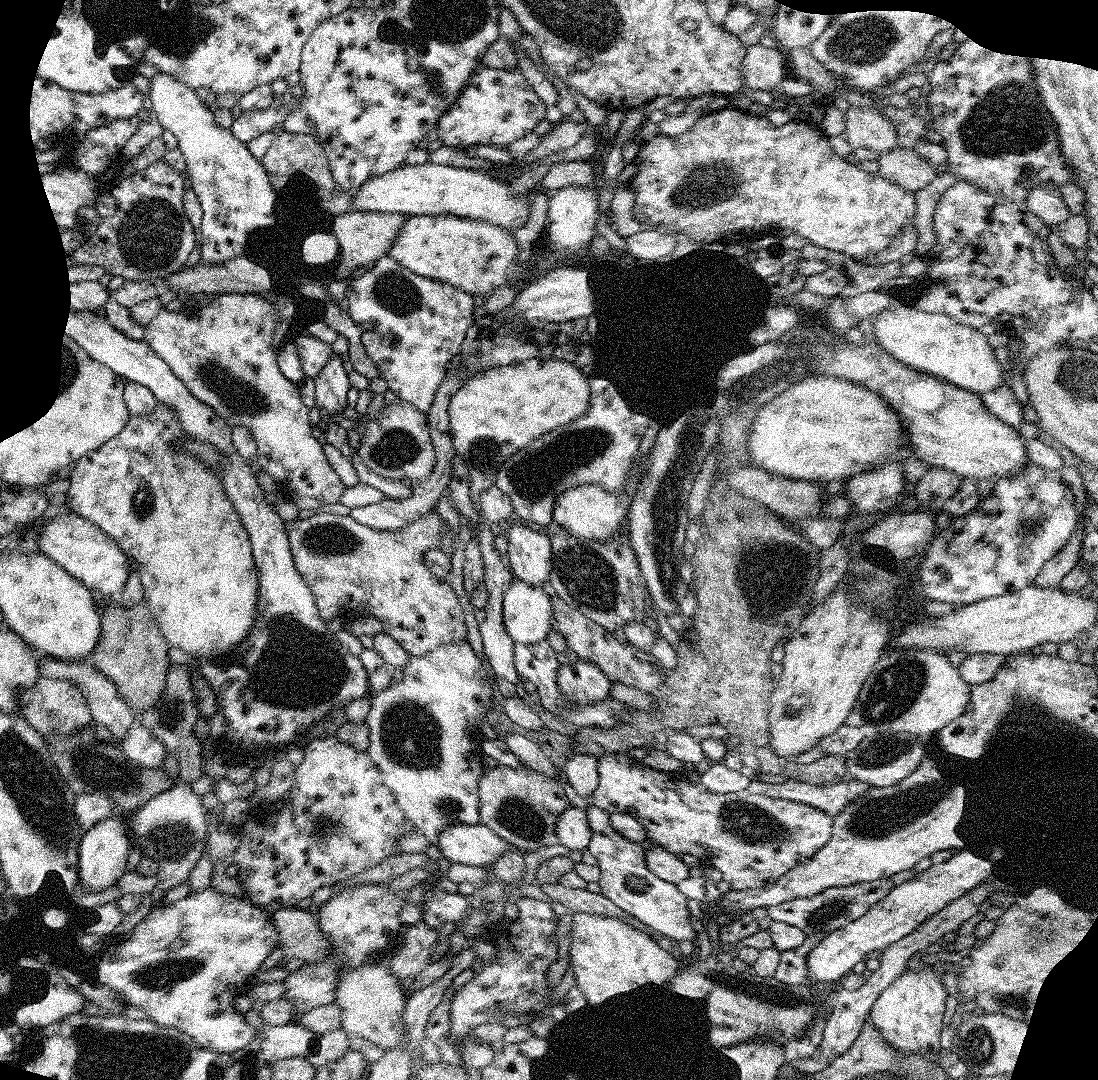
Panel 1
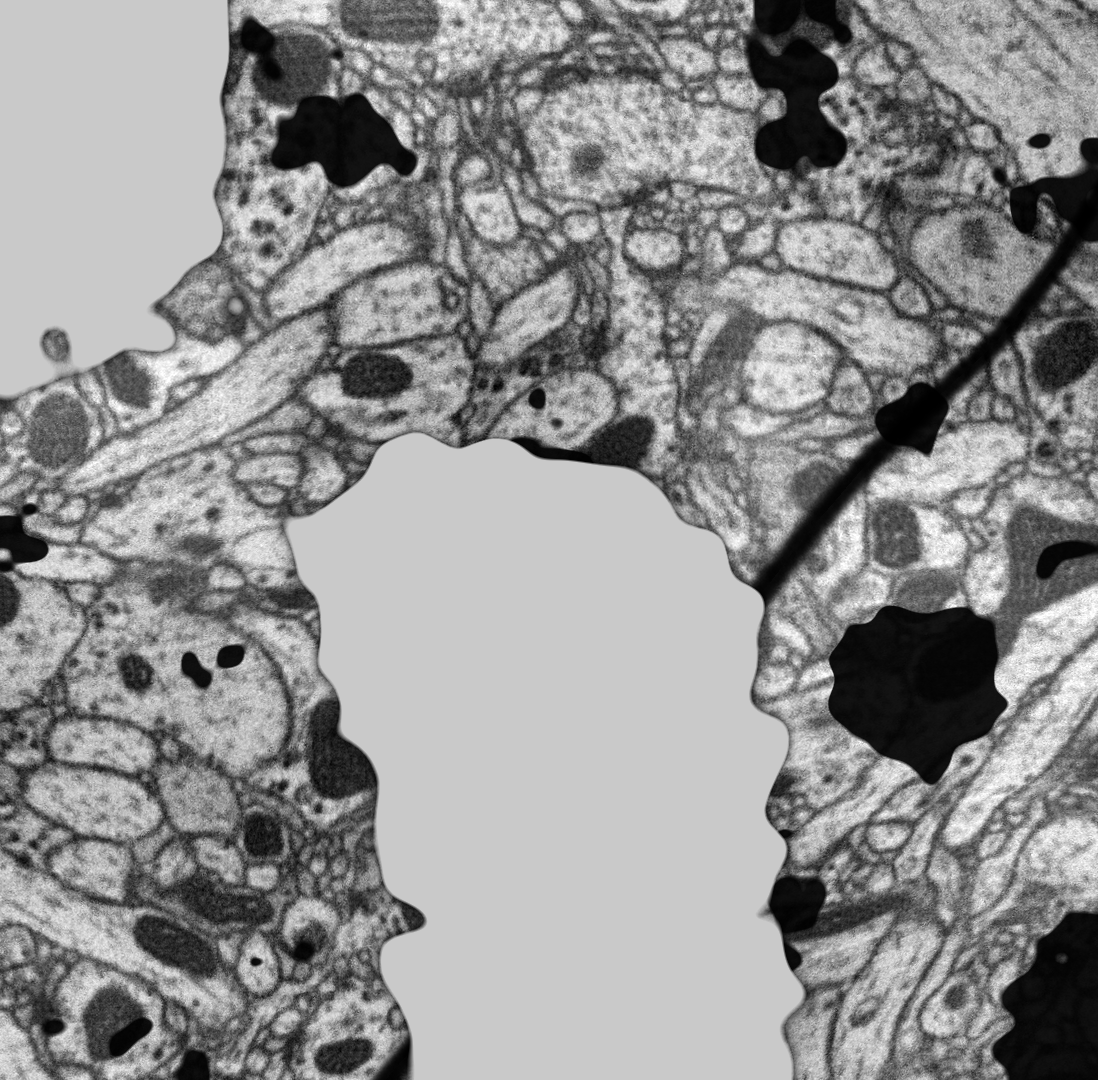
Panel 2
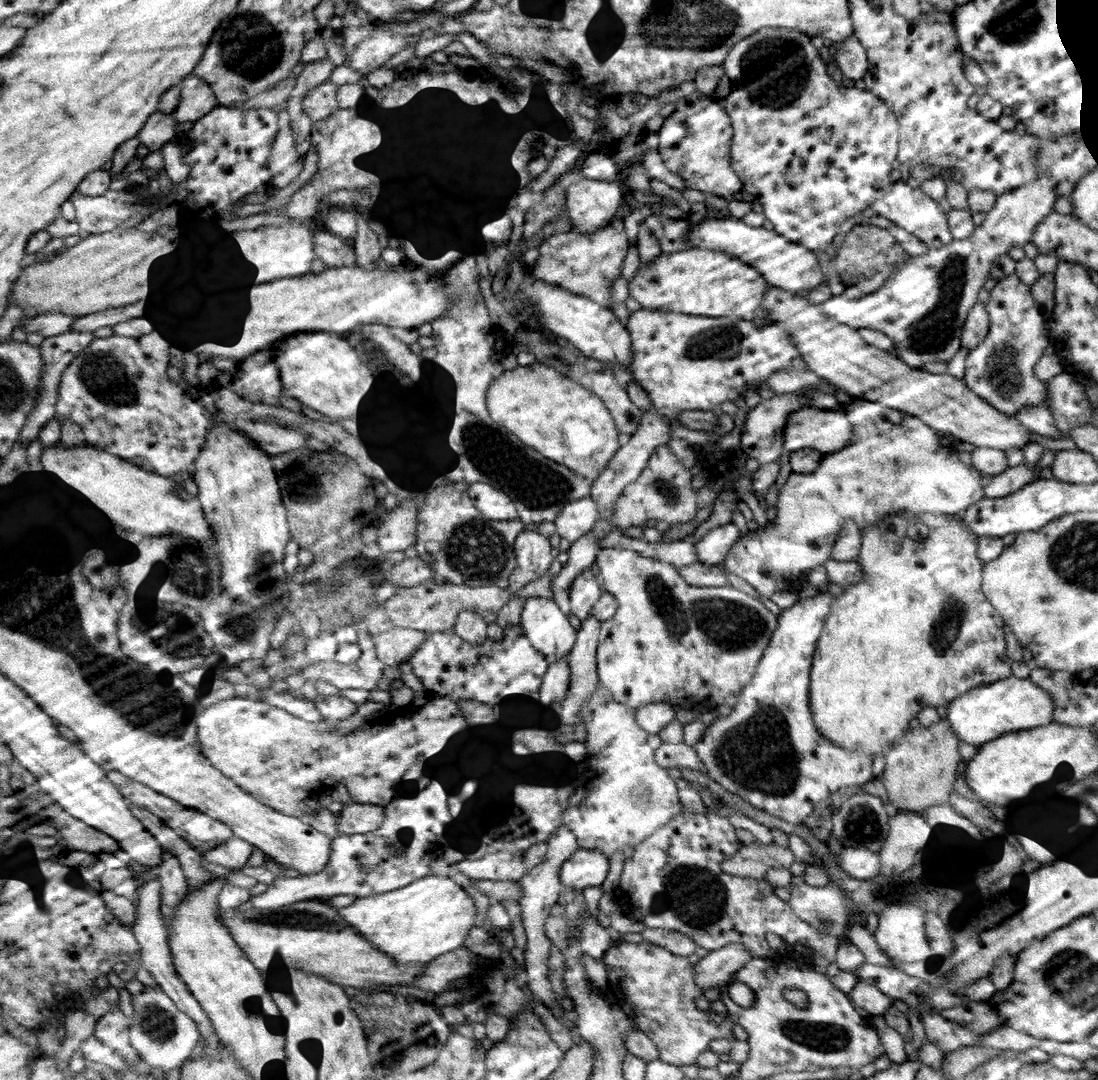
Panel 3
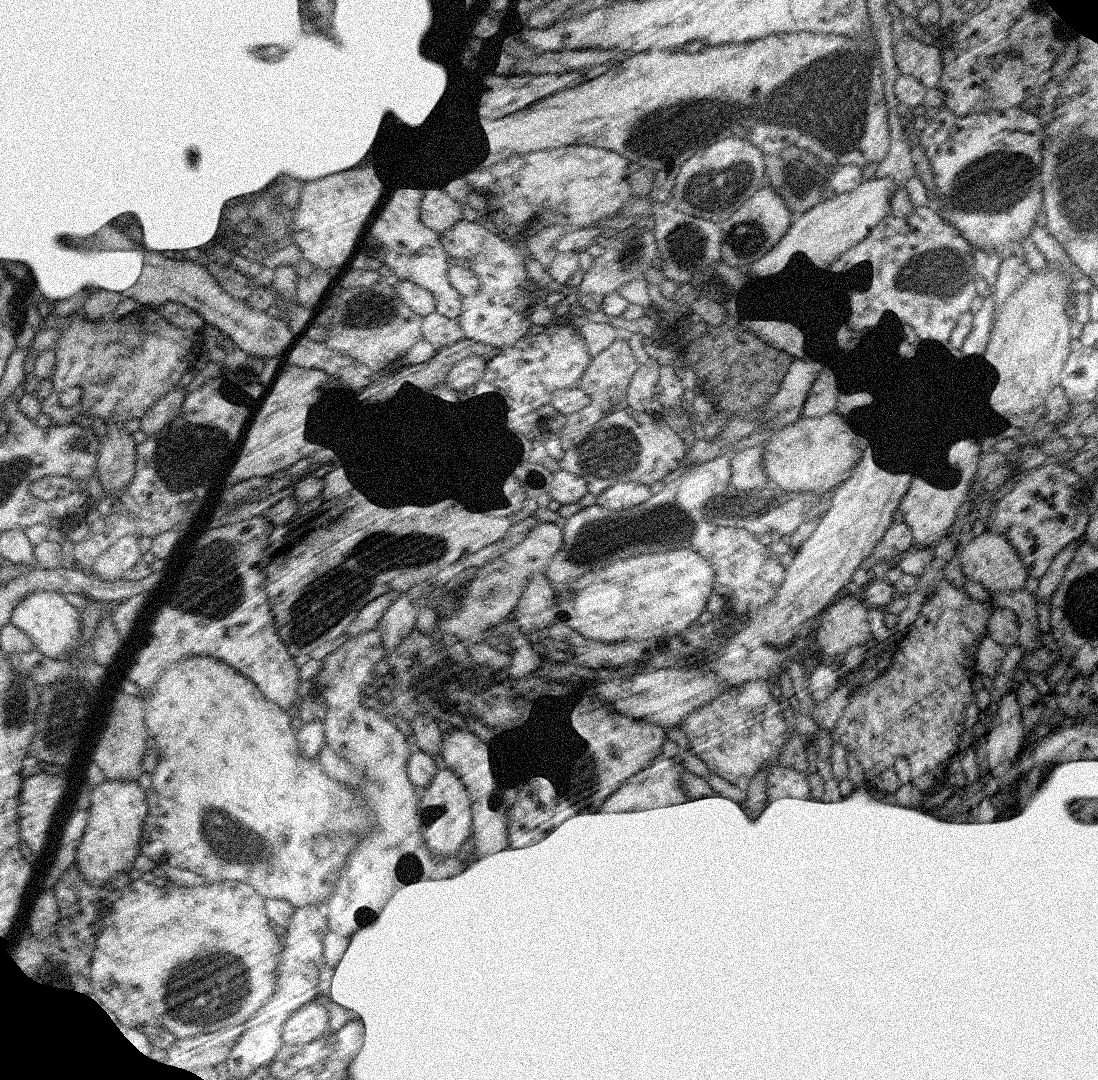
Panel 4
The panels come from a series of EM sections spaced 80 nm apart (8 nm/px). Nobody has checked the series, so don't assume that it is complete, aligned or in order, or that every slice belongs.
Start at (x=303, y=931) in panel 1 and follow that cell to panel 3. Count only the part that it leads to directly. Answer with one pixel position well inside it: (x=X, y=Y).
(x=717, y=968)

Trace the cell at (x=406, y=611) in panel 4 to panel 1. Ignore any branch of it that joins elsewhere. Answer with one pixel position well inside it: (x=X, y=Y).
(x=346, y=473)

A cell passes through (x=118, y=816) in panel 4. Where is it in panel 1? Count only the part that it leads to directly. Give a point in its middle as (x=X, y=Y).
(x=81, y=548)

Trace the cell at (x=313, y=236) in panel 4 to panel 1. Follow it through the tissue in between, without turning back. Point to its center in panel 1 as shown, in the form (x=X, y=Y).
(x=619, y=965)

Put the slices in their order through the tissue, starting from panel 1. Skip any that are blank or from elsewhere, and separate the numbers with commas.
1, 2, 3, 4

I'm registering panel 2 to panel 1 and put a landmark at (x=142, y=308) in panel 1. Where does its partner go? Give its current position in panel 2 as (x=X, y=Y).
(x=65, y=512)

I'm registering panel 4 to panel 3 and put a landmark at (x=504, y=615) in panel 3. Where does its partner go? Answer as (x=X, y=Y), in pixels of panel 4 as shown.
(x=545, y=428)

